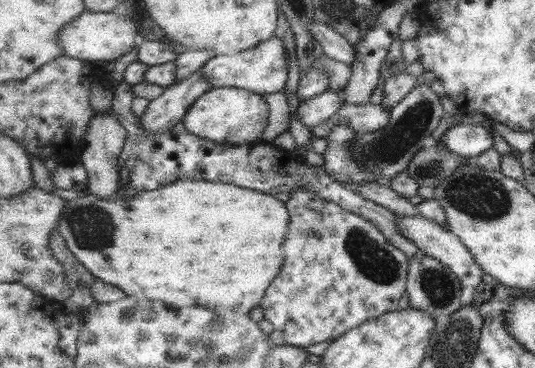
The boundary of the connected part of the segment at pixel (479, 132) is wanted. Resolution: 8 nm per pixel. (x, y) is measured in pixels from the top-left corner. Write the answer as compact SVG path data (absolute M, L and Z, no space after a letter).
M458 123L448 127L435 142L442 143L448 151L456 155L471 159L484 150L494 148L491 127L481 125Z

